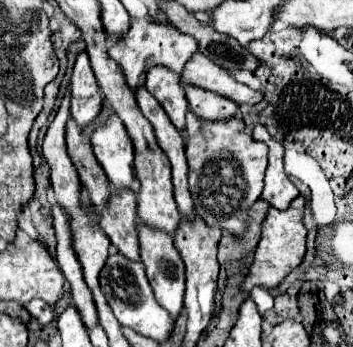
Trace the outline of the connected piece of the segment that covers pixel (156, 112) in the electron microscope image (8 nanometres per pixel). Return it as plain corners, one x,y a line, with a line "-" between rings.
137,91
137,103
143,115
151,121
155,129
155,137
163,153
169,157
173,167
173,187
175,187
175,201
179,207
179,213
185,217
185,221
195,221
195,209
193,199
187,189
187,159
185,159
185,139
183,135
173,127
167,113
159,107
157,99
147,91

